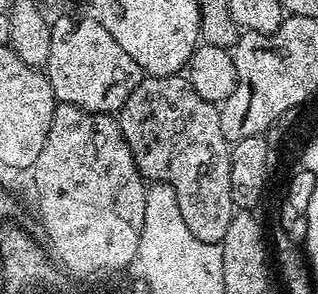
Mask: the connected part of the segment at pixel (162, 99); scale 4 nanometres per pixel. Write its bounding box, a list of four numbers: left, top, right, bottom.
[118,75,234,244]

